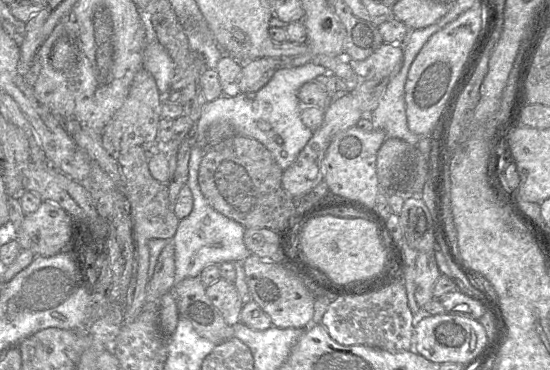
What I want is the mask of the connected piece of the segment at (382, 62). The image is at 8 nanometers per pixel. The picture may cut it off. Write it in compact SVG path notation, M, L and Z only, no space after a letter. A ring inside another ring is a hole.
M383 43L365 60L350 60L349 64L362 79L392 78L399 72L403 56L402 45Z

